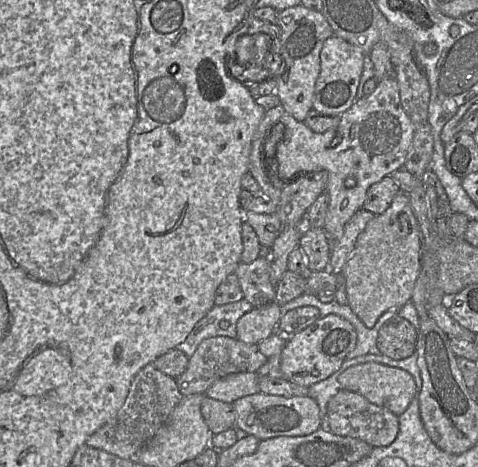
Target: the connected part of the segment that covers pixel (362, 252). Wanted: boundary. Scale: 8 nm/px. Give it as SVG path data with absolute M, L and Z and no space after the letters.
M400 191L390 207L367 224L342 270L348 305L366 327L372 328L383 313L411 301L421 267L420 228L408 193Z

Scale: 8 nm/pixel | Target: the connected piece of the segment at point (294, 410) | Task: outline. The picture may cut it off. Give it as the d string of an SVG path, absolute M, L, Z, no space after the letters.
M258 392L236 400L233 405L236 411L235 426L259 440L279 436L306 436L321 427L319 406L309 396L284 397Z

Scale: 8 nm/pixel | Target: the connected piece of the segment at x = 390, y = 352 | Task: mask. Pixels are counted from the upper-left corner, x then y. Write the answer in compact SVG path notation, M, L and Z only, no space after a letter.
M395 315L380 328L377 348L382 355L402 360L416 351L418 331L407 319Z

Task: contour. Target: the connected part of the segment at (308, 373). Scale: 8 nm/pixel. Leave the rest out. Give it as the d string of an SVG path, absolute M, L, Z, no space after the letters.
M329 314L317 319L302 331L287 337L281 352L280 368L283 378L297 385L310 387L339 370L357 342L357 333L347 320Z

